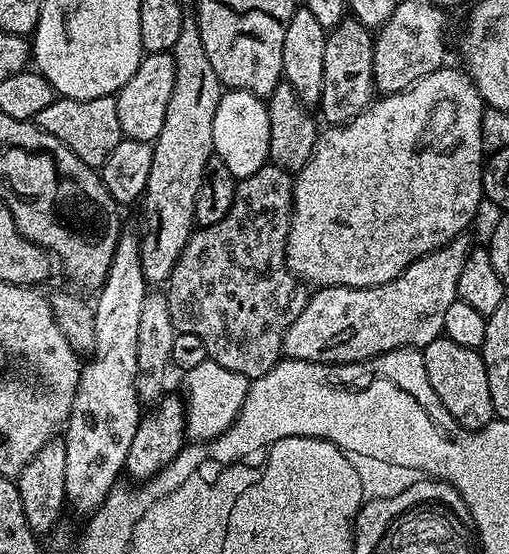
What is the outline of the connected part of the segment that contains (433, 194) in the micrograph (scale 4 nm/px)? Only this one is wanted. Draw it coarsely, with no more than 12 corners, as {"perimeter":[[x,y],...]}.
{"perimeter":[[440,68],[317,135],[285,263],[382,286],[483,203],[483,103]]}

